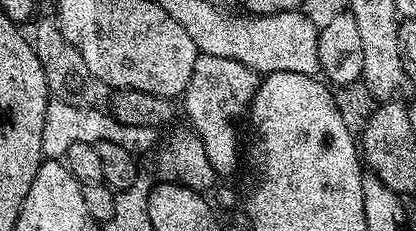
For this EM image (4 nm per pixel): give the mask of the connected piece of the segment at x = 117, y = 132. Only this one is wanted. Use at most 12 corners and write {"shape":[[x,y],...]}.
{"shape":[[48,99],[46,159],[64,159],[76,142],[116,142],[152,150],[160,129],[125,126],[102,107]]}

